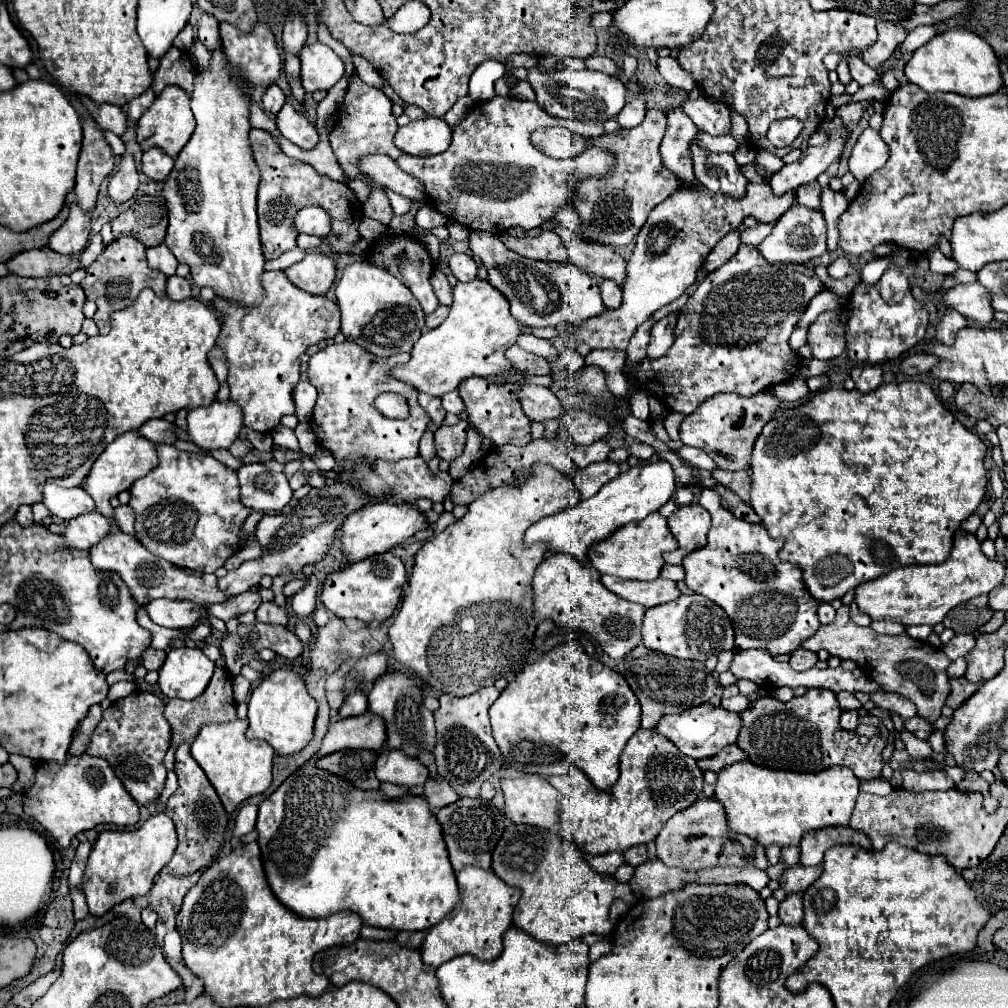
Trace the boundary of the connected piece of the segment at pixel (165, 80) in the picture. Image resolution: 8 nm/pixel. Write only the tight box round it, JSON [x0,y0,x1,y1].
[151,46,195,94]

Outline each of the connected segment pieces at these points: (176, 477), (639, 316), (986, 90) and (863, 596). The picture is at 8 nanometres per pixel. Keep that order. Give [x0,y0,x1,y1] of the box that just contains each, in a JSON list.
[[129,444,255,572],[577,184,793,350],[905,28,1003,98],[855,530,1005,626]]

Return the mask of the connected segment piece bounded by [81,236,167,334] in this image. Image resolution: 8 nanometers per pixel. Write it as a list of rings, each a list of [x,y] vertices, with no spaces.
[[[123,236],[115,242],[111,242],[103,250],[103,254],[87,268],[87,276],[81,282],[81,288],[83,288],[85,296],[97,304],[95,322],[99,326],[99,334],[107,334],[111,312],[131,306],[143,288],[151,288],[157,296],[165,296],[165,282],[167,282],[167,276],[163,272],[151,270],[147,266],[145,246],[131,236]]]

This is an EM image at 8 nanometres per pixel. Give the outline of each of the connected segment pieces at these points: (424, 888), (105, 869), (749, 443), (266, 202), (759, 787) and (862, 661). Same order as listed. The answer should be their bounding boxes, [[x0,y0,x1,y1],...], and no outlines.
[[257,760,459,930],[83,814,177,916],[681,390,781,470],[251,130,363,260],[715,760,859,846],[801,606,951,722]]

